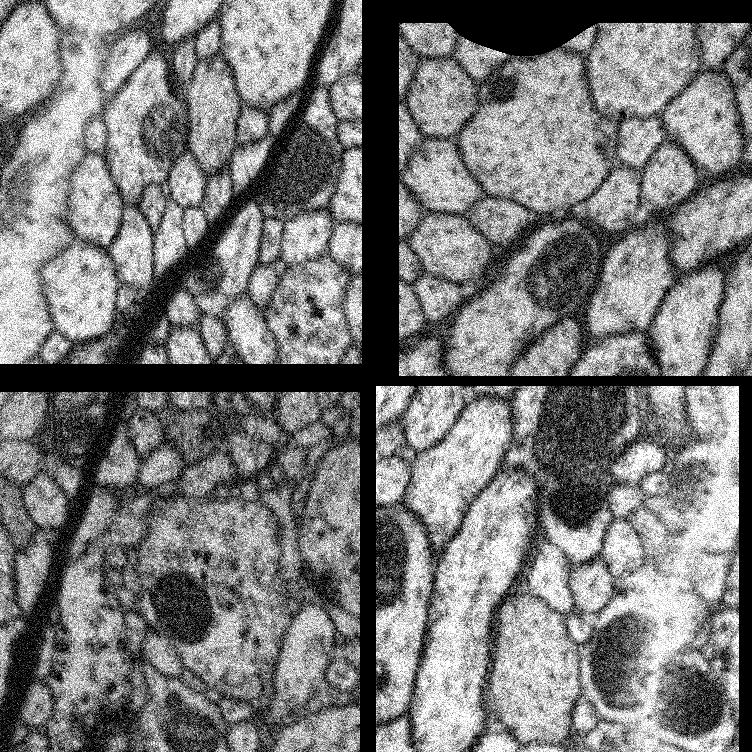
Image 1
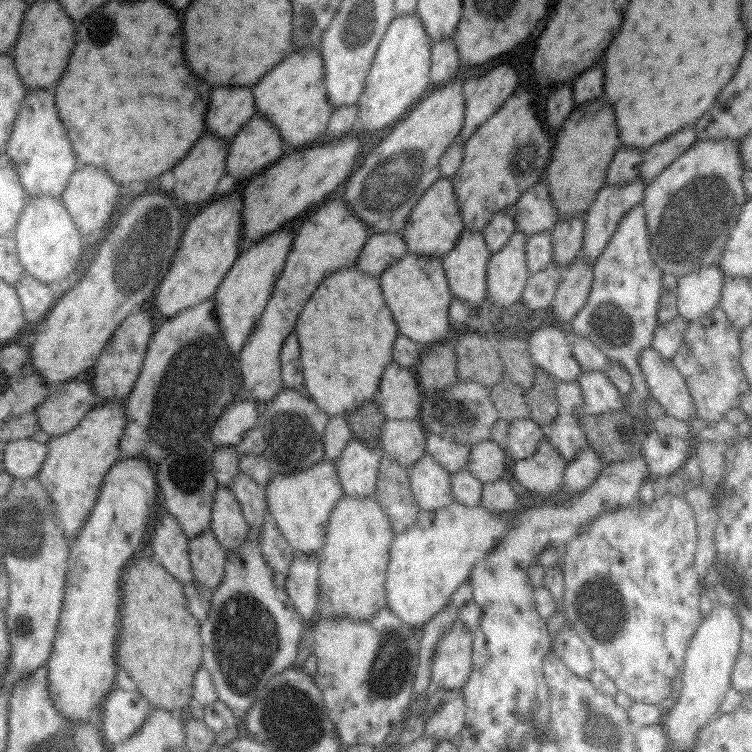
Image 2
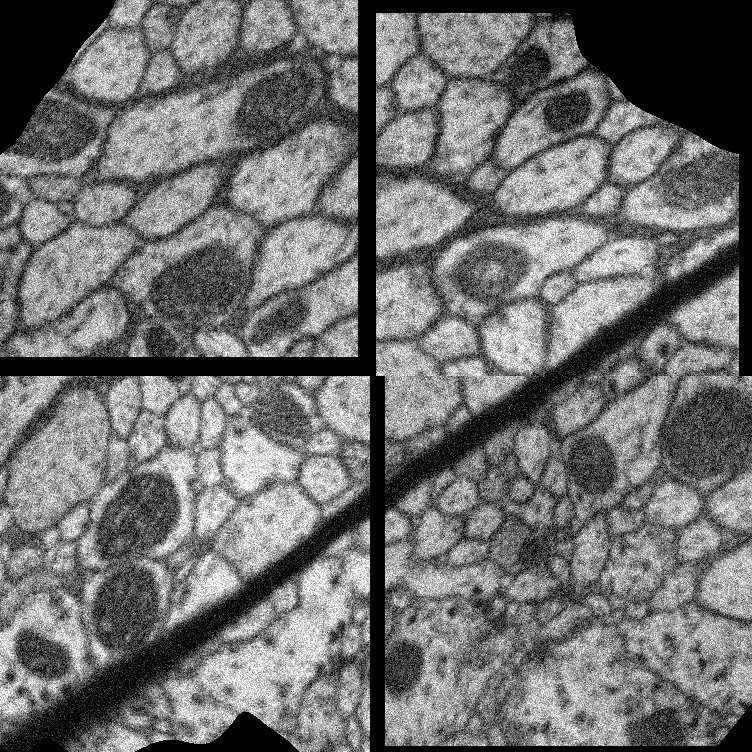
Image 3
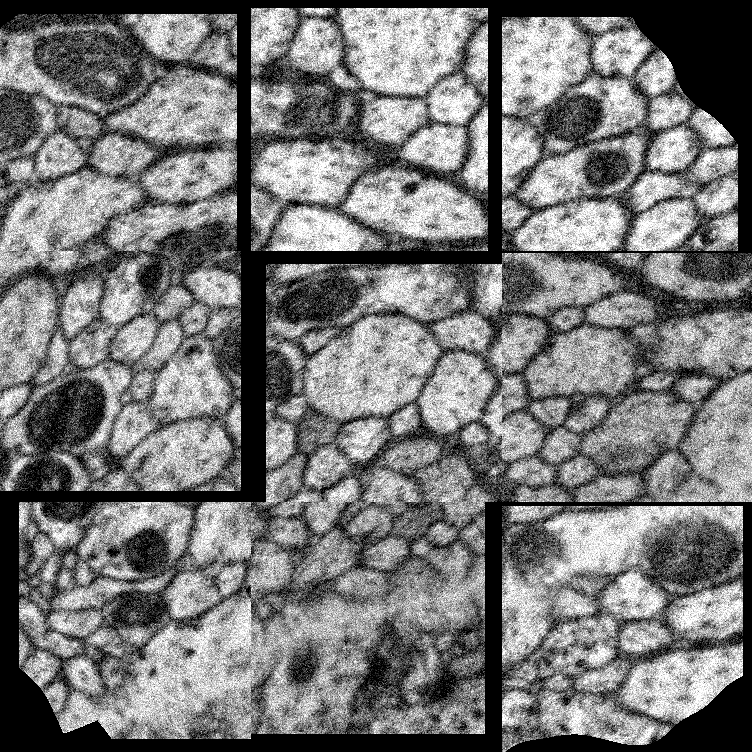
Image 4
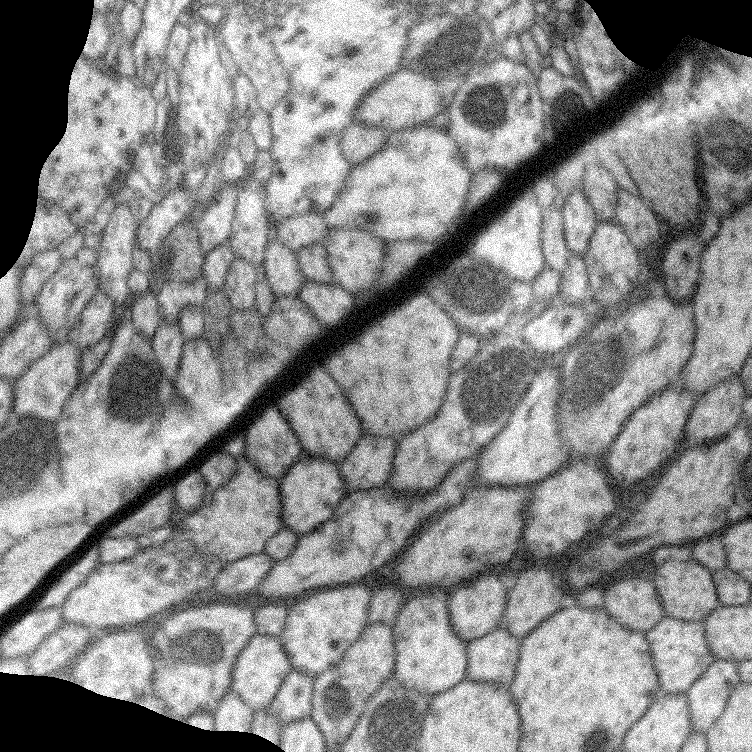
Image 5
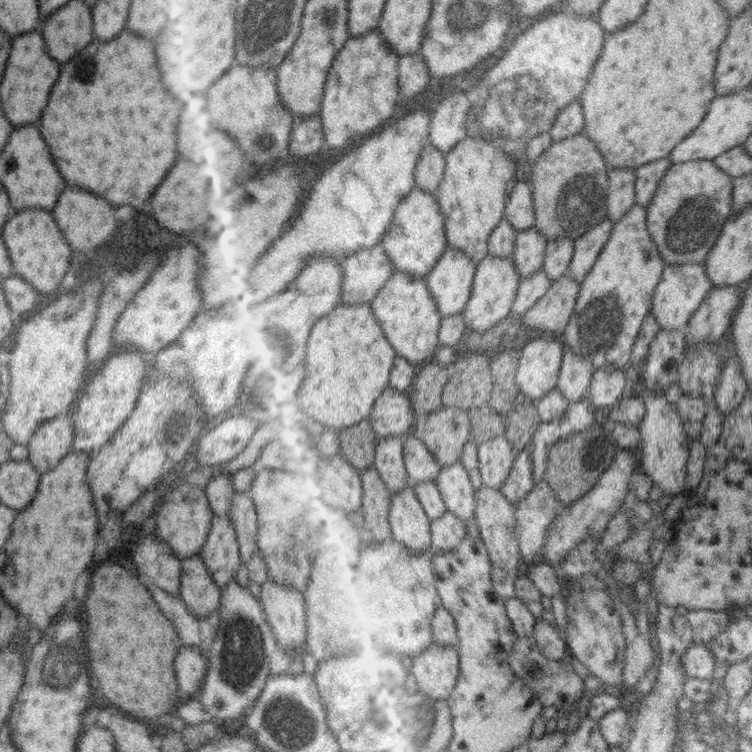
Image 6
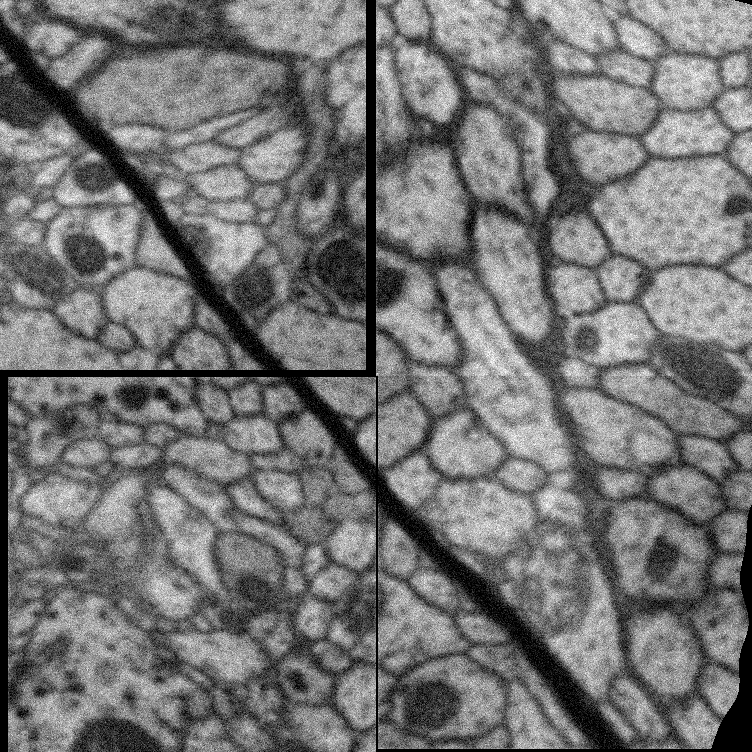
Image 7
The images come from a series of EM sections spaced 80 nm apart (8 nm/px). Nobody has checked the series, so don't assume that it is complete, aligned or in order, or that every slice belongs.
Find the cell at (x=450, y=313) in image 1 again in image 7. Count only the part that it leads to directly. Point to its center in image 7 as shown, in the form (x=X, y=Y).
(x=565, y=58)

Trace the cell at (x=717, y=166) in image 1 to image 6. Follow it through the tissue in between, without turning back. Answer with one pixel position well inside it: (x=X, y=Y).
(x=247, y=102)

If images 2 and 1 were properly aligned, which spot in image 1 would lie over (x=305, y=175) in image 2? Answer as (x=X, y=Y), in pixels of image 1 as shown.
(x=718, y=217)

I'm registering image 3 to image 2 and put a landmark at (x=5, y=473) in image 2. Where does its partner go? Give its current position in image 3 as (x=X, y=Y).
(x=19, y=223)

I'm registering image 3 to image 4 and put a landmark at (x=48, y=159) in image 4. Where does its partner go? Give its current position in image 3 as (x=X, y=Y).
(x=29, y=227)

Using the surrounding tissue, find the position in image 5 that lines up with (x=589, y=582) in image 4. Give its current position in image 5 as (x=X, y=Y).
(x=83, y=371)

